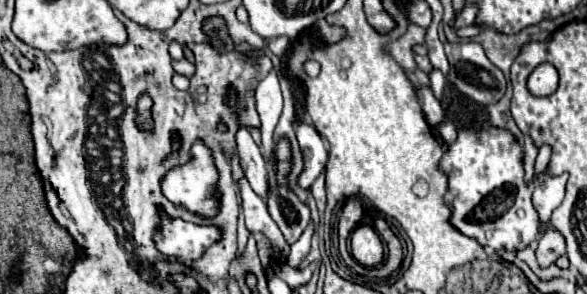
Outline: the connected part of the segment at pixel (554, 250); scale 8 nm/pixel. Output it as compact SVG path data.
M548 228L536 244L536 260L538 260L540 268L548 268L550 264L554 264L564 254L566 254L564 236L558 230Z

